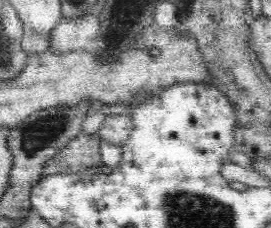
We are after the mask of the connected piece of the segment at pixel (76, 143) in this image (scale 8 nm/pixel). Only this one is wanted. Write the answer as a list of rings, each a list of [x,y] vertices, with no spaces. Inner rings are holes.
[[[98,130],[94,133],[83,131],[46,162],[43,173],[54,175],[57,172],[80,171],[83,167],[92,167],[92,164],[101,161],[101,141]]]

